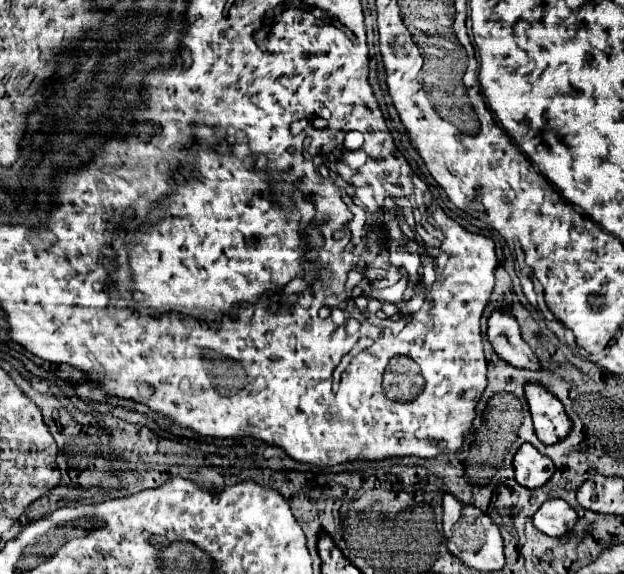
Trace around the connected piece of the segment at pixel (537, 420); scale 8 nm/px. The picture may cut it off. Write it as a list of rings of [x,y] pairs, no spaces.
[[[543,384],[525,386],[525,398],[535,434],[543,444],[555,444],[569,434],[571,422],[563,410],[563,404]]]

